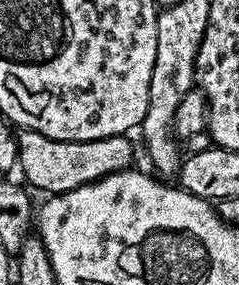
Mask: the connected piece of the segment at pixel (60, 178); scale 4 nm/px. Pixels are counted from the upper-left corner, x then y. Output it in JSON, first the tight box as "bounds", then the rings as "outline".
{"bounds":[17,129,135,195],"outline":[[[24,129],[17,137],[19,142],[17,169],[18,172],[23,172],[22,180],[32,190],[40,189],[43,195],[73,191],[102,177],[132,168],[134,161],[131,160],[135,157],[135,149],[131,146],[131,139],[130,136],[124,135],[96,141],[54,141],[45,135],[34,133],[32,129]]]}

